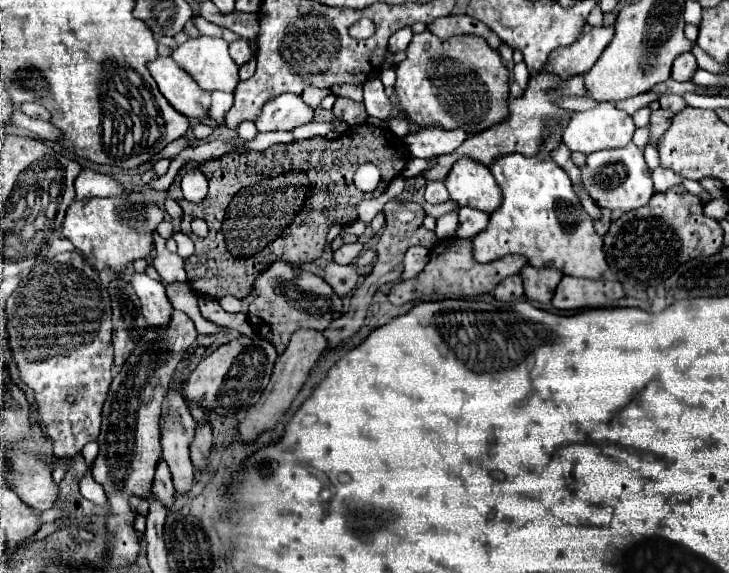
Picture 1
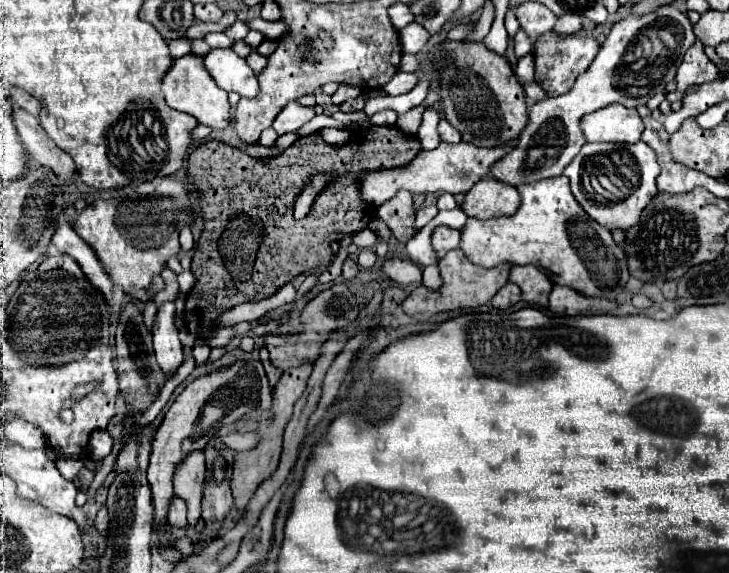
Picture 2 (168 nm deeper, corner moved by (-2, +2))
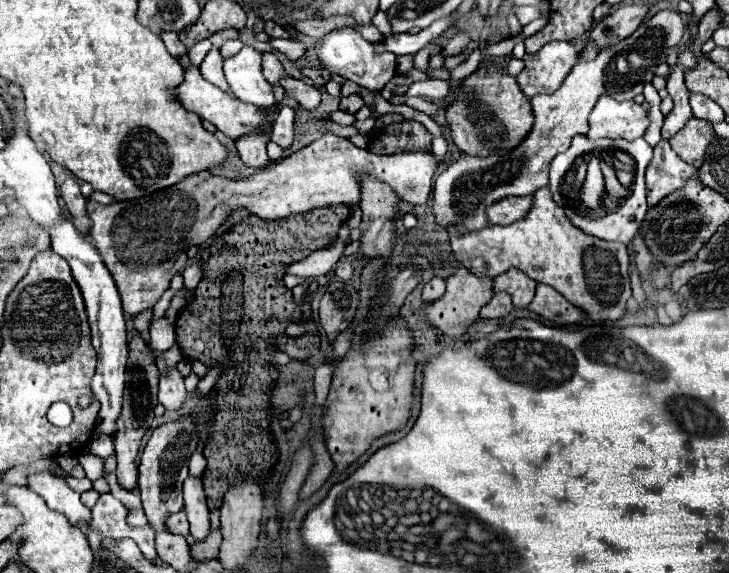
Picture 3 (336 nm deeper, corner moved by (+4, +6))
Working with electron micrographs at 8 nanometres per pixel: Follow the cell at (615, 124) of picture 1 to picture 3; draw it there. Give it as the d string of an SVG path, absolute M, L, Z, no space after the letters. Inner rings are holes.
M600 96L588 116L588 138L626 138L636 140L648 128L646 110L632 102L618 102L612 96Z

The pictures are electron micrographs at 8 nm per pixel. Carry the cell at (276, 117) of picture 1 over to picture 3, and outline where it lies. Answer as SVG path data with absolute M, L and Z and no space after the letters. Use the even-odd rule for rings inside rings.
M280 106L276 122L272 126L272 136L270 136L270 140L276 142L280 148L288 148L292 144L294 118L296 118L296 112L290 106Z

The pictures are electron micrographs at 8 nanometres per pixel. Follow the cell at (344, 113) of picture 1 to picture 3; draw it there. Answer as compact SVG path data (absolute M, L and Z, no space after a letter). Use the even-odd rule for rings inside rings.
M350 94L350 96L346 96L346 98L340 100L340 110L350 112L350 114L358 112L362 106L364 106L364 100L362 100L360 94Z

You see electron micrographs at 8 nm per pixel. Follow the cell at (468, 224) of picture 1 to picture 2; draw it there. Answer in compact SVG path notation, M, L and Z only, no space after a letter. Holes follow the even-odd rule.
M436 226L434 234L432 234L432 248L440 260L442 254L446 254L448 250L456 248L460 244L460 230L452 230L448 226Z

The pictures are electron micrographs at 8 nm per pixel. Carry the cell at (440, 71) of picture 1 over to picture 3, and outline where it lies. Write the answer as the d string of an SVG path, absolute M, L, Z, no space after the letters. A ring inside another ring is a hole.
M486 62L476 68L462 86L454 90L454 100L446 108L446 122L452 128L454 144L470 156L504 154L520 144L534 124L532 108L528 98L520 92L514 78L502 72L496 62Z

